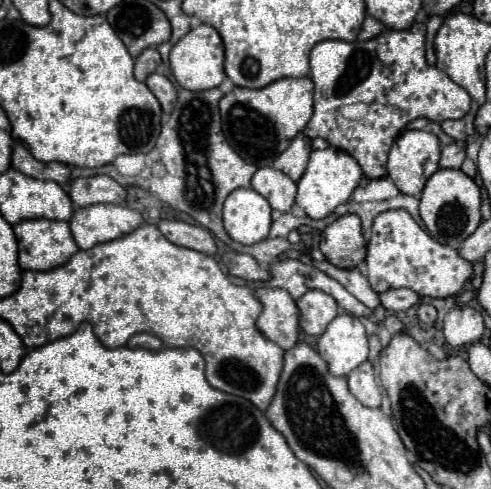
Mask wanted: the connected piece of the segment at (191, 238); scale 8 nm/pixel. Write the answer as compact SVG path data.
M160 221L158 229L164 233L164 237L180 247L188 247L194 251L200 251L204 255L216 255L216 243L214 237L210 235L208 229L200 227L200 225L190 225L184 221Z

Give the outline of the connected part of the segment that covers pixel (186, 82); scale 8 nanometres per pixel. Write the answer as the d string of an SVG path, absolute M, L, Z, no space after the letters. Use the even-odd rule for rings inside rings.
M198 25L196 29L190 29L170 51L170 69L174 79L180 87L188 91L204 91L218 87L224 79L224 45L218 35L218 31L210 25Z

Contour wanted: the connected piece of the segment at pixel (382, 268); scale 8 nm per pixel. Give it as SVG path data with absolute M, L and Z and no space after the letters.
M384 211L376 217L372 233L368 239L368 281L376 293L386 289L408 287L420 297L446 299L454 297L462 287L472 279L474 267L470 261L462 259L458 249L450 245L440 245L434 241L412 217L408 211Z

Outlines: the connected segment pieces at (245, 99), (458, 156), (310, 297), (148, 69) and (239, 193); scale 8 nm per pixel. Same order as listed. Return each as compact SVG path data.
M288 77L278 79L262 89L234 87L220 101L222 129L230 147L248 163L256 167L272 165L274 159L290 145L312 117L312 91L314 83L310 77Z
M450 143L442 147L442 157L440 157L440 167L450 167L450 169L460 169L462 161L466 159L466 147L464 143Z
M308 291L296 301L300 309L300 327L308 335L322 335L328 323L338 315L338 305L324 291Z
M156 47L144 49L136 59L134 59L134 77L138 81L146 81L148 75L152 75L160 65L160 53Z
M236 189L224 201L224 229L226 233L242 243L254 245L268 237L272 225L272 207L254 189Z

